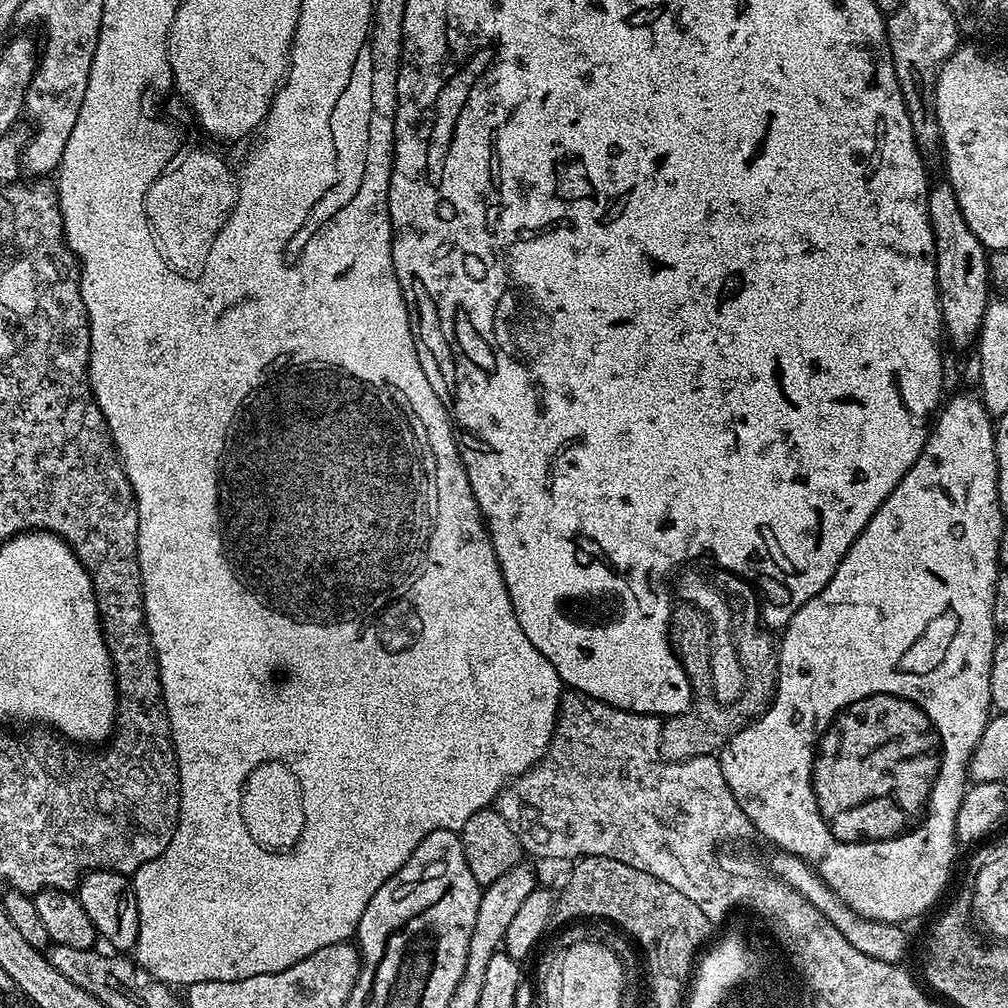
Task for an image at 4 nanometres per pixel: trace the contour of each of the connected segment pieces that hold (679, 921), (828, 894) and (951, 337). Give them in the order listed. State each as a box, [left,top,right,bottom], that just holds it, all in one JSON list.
[[549,856,713,949],[770,851,908,964],[928,182,990,349]]

